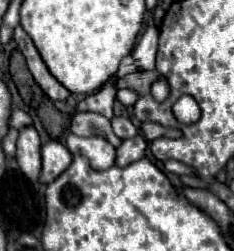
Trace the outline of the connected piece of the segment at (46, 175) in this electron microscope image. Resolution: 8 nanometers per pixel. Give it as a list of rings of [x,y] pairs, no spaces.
[[[51,140],[41,146],[41,162],[43,164],[41,164],[39,182],[49,184],[49,182],[53,182],[53,178],[57,178],[57,174],[61,174],[69,166],[71,154],[61,142]]]

